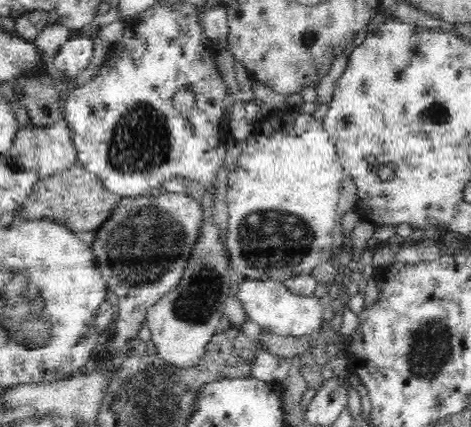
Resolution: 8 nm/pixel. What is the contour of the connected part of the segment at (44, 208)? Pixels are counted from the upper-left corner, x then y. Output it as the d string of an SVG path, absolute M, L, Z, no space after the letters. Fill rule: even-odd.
M76 161L64 172L57 172L55 175L38 180L33 193L20 209L21 215L29 216L30 219L44 216L61 220L66 227L76 233L83 231L96 233L96 229L102 227L105 221L110 219L110 214L118 207L122 199L124 197L106 188L104 179L86 170L80 162Z

